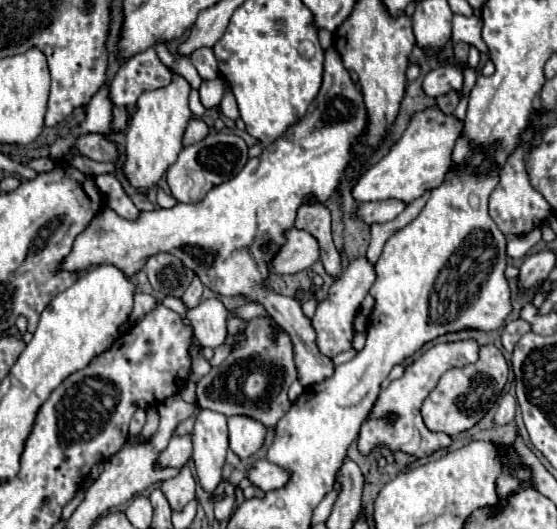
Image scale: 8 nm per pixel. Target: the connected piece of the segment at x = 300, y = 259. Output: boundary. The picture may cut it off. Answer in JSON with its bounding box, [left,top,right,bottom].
[269,227,319,275]

